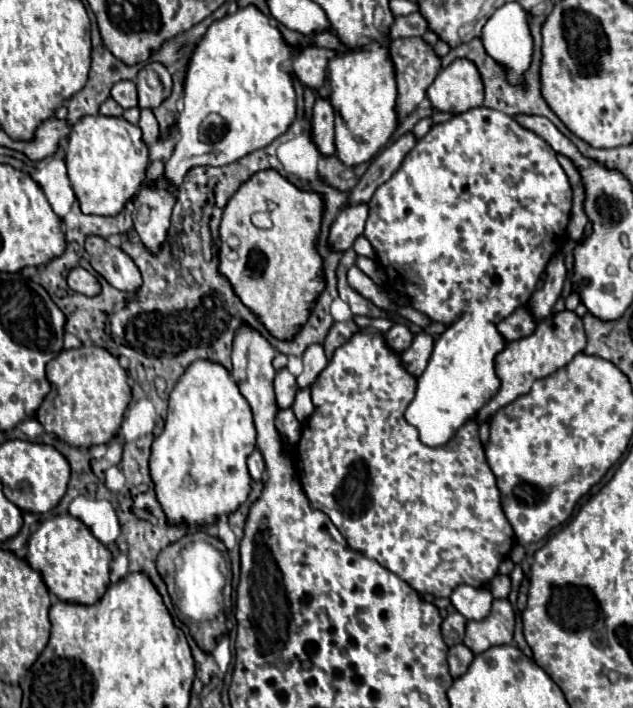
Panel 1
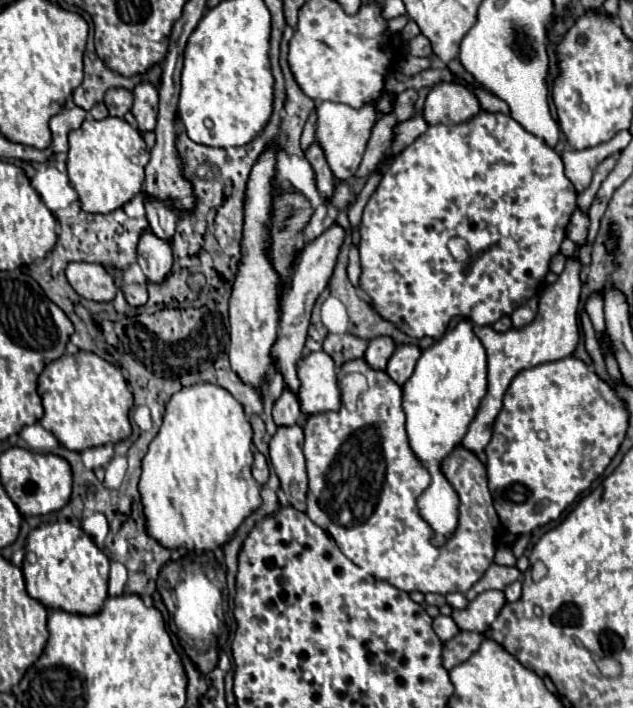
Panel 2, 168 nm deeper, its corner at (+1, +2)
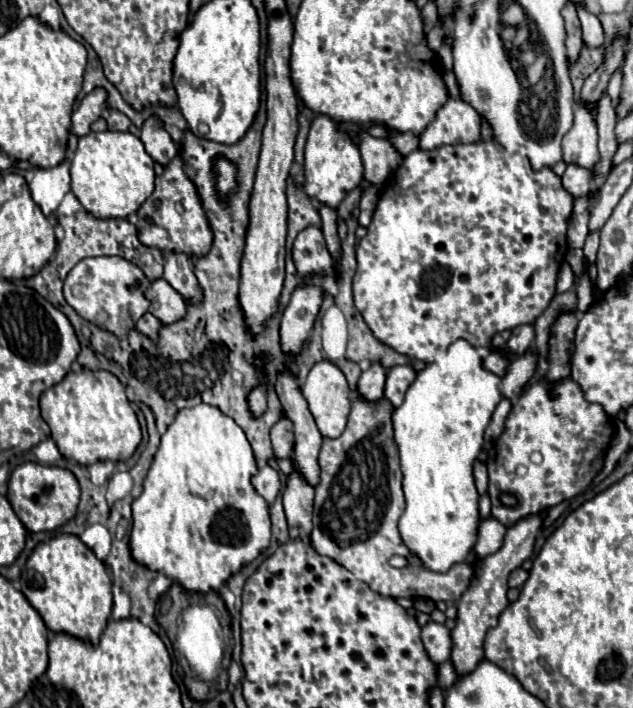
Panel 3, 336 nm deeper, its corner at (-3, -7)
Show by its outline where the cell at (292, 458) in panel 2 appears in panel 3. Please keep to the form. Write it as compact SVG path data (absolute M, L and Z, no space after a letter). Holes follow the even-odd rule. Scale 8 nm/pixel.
M298 470L286 478L284 488L284 510L290 526L300 526L306 534L312 530L312 502L314 502L314 488L304 480Z

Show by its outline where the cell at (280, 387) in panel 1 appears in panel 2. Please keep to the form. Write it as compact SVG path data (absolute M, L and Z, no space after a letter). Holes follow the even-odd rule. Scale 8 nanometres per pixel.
M288 389L282 391L282 395L278 397L278 401L274 403L272 409L272 419L278 427L290 427L296 425L300 419L300 403L296 399L296 395L292 395Z

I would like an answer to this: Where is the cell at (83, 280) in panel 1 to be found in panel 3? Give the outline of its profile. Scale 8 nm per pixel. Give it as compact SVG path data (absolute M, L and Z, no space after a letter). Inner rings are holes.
M98 256L80 260L66 276L64 298L66 302L86 320L100 328L110 330L116 336L126 336L134 328L136 320L148 310L148 300L144 298L144 288L148 278L140 268L118 256Z

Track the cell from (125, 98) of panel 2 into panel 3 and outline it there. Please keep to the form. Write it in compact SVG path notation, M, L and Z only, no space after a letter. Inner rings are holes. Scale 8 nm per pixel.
M114 108L108 110L106 122L108 122L108 130L128 130L128 126L132 124L126 114L122 114L120 110L114 110Z

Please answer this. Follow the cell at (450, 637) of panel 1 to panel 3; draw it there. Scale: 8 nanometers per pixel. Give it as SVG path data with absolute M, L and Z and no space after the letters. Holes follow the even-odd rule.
M428 622L422 628L422 642L424 642L424 648L428 650L428 656L434 664L440 664L450 658L452 636L450 636L450 628L446 628L444 624Z

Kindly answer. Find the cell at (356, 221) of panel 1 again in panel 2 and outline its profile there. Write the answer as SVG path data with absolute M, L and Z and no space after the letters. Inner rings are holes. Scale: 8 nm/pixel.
M332 225L326 233L322 233L318 239L308 243L304 247L304 251L300 253L298 265L294 267L290 291L284 295L284 301L282 301L278 337L276 337L274 345L272 345L270 355L272 355L274 367L284 377L284 387L288 391L292 391L294 395L298 395L298 389L300 389L300 381L296 377L296 363L302 357L302 349L304 349L304 343L306 343L306 331L308 331L308 325L310 325L310 313L312 313L312 307L314 307L318 295L330 283L330 277L332 277L332 271L334 271L336 257L338 257L342 241L344 241L344 229L338 227L338 225Z

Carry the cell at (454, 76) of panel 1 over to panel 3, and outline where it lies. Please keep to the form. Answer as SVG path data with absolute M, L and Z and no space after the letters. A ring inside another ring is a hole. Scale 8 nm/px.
M448 98L436 118L420 134L420 148L432 150L444 144L476 142L480 138L480 114L464 100Z

